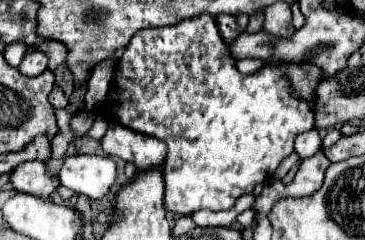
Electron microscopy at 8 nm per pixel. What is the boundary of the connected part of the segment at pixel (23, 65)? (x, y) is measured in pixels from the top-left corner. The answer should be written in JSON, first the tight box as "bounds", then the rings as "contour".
{"bounds":[18,52,48,76],"contour":[[[32,52],[32,54],[26,54],[24,60],[20,62],[18,70],[24,74],[24,76],[40,76],[44,70],[46,70],[46,64],[48,64],[48,56],[44,52]]]}

